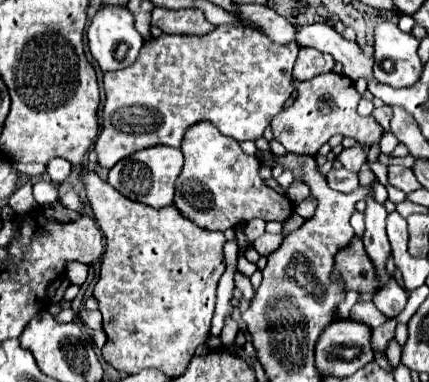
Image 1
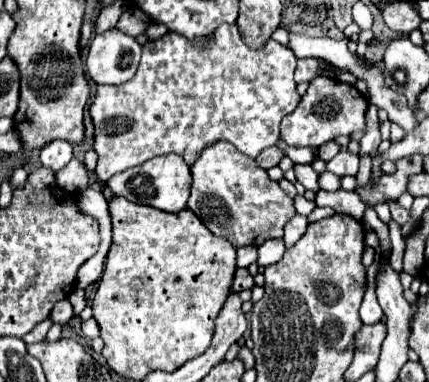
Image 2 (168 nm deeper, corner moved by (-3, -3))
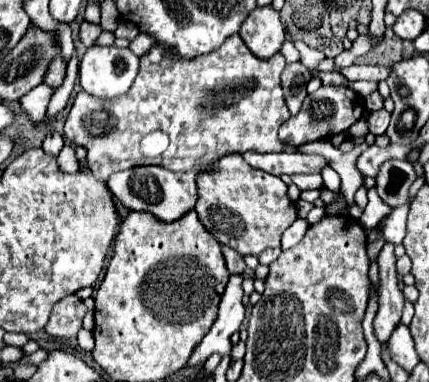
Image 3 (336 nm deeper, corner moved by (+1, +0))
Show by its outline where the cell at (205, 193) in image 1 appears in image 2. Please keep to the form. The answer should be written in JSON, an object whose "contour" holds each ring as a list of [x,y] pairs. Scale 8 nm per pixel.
{"contour":[[[211,143],[211,147],[205,147],[191,165],[191,175],[193,183],[187,207],[213,235],[225,237],[233,247],[259,247],[267,239],[281,239],[283,225],[295,215],[293,199],[283,193],[279,183],[269,179],[255,159],[247,159],[231,143]]]}

